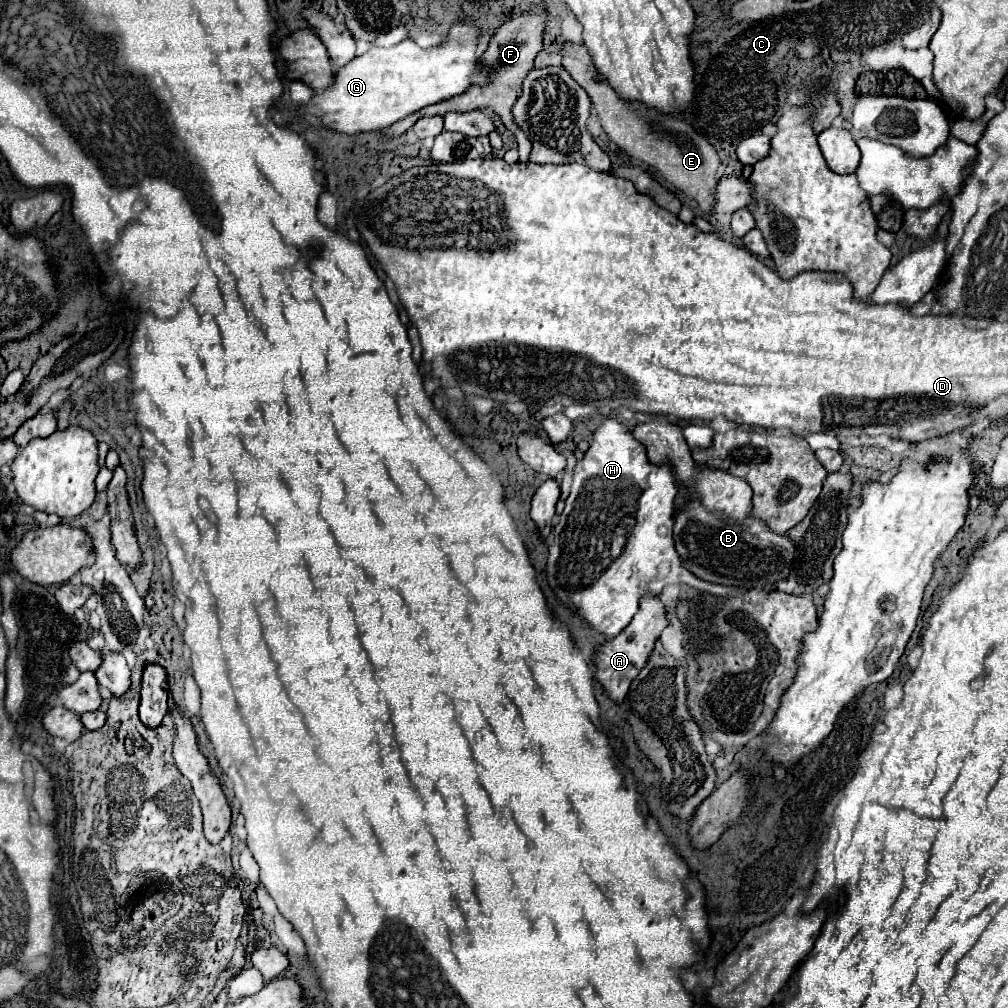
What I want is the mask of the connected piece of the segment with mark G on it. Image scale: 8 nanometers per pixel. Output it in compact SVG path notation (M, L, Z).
M458 22L448 30L442 44L424 52L414 40L404 40L392 48L372 48L340 68L336 82L324 92L314 94L300 114L320 116L326 126L344 134L370 132L388 128L426 106L460 96L470 86L488 86L496 70L484 68L476 58L480 38L478 26Z

